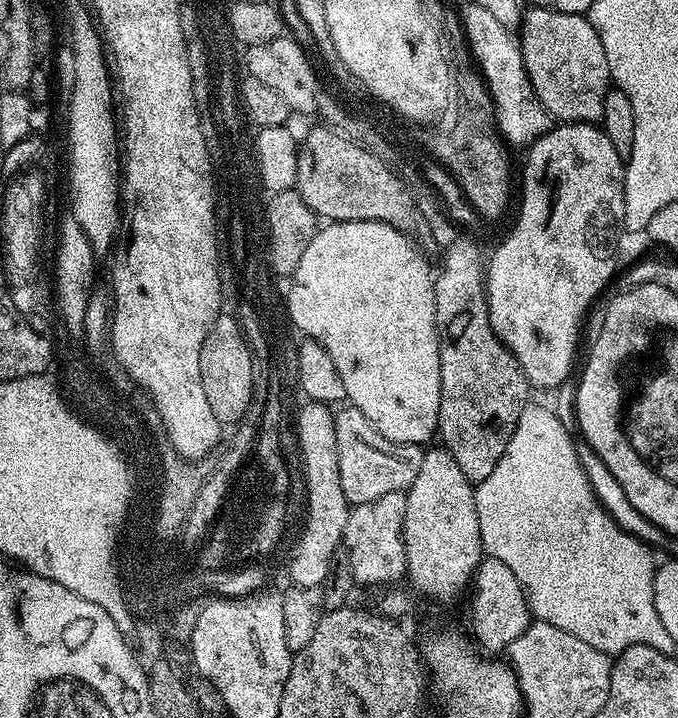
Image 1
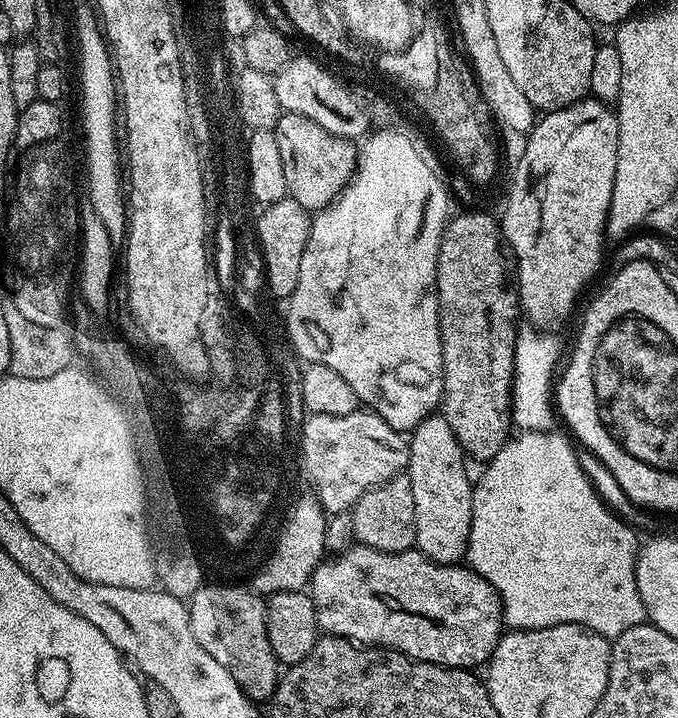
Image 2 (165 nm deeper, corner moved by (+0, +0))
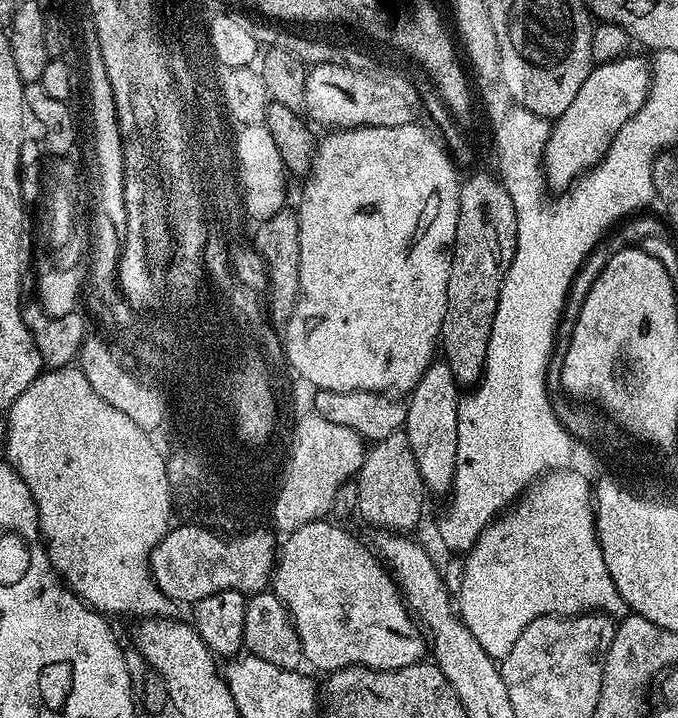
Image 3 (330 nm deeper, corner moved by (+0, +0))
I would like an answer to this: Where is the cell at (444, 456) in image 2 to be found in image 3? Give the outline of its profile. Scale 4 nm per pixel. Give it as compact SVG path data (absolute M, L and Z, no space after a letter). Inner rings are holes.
M434 362L412 389L406 400L408 416L403 431L408 435L410 450L418 462L418 470L429 493L447 493L456 473L458 454L458 406L462 392L446 362Z

